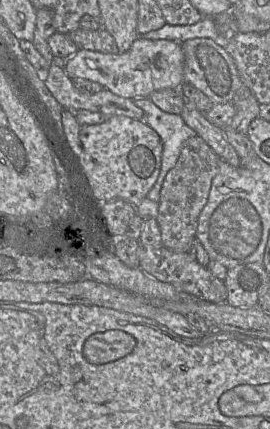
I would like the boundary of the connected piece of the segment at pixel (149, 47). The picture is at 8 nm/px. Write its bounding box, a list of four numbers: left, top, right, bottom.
[65,38,184,98]

